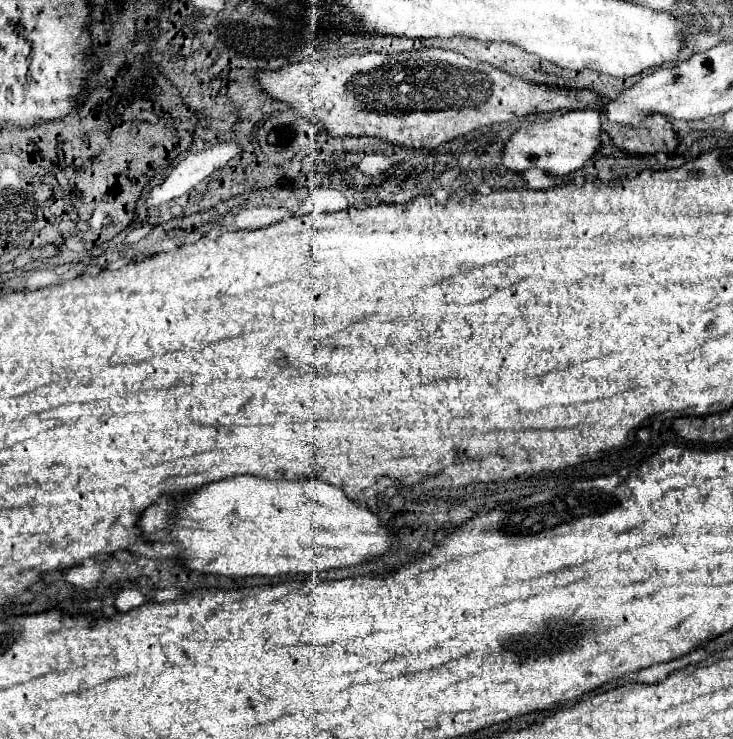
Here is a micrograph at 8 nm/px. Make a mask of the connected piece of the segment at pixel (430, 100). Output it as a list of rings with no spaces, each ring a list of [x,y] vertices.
[[[419,48],[415,52],[403,54],[367,54],[367,56],[347,56],[333,60],[313,60],[307,58],[299,64],[291,64],[277,72],[261,72],[261,86],[267,94],[277,100],[287,102],[297,114],[321,120],[331,136],[377,136],[397,146],[405,148],[437,148],[443,142],[453,140],[459,134],[467,134],[479,126],[489,126],[495,122],[509,122],[519,116],[555,110],[587,110],[603,108],[603,96],[593,90],[571,90],[559,86],[537,84],[521,80],[503,72],[497,66],[469,60],[467,56],[441,50],[441,48]]]

